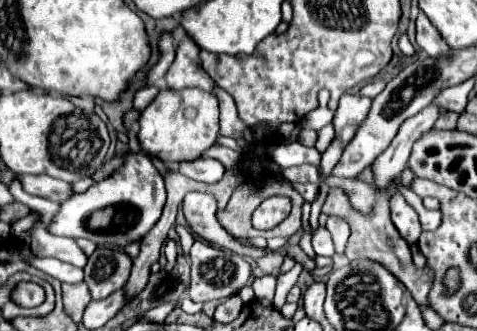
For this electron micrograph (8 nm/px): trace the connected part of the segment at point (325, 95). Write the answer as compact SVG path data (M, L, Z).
M322 89L319 92L319 107L311 113L307 113L307 117L303 117L301 121L301 127L307 127L307 129L313 129L313 131L319 131L323 125L327 125L331 119L333 119L333 111L327 107L330 93L326 89Z

